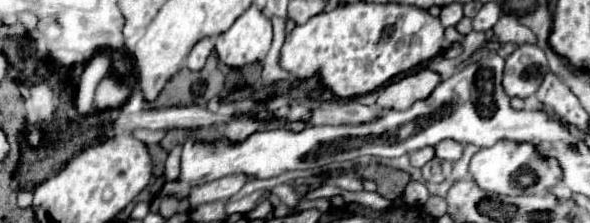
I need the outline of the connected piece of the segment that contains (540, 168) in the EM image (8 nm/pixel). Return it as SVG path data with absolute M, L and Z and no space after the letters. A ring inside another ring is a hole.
M499 140L491 148L481 148L469 166L471 176L485 192L495 192L503 196L521 196L521 194L543 194L555 188L563 178L563 168L557 160L547 160L535 152L533 144L515 144L511 140Z

